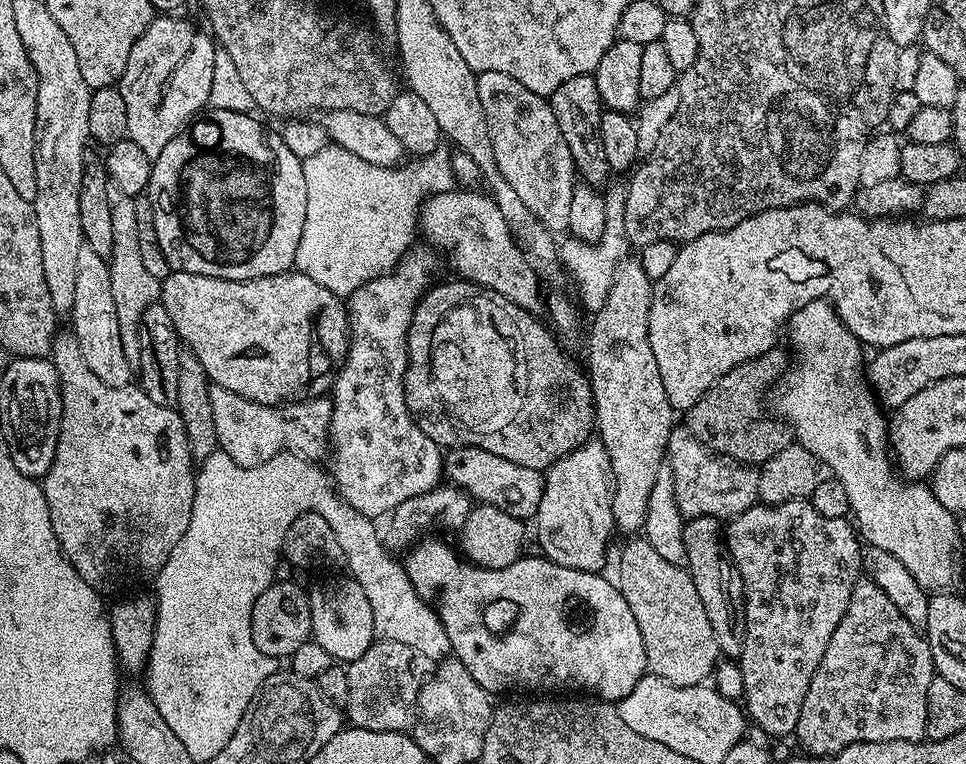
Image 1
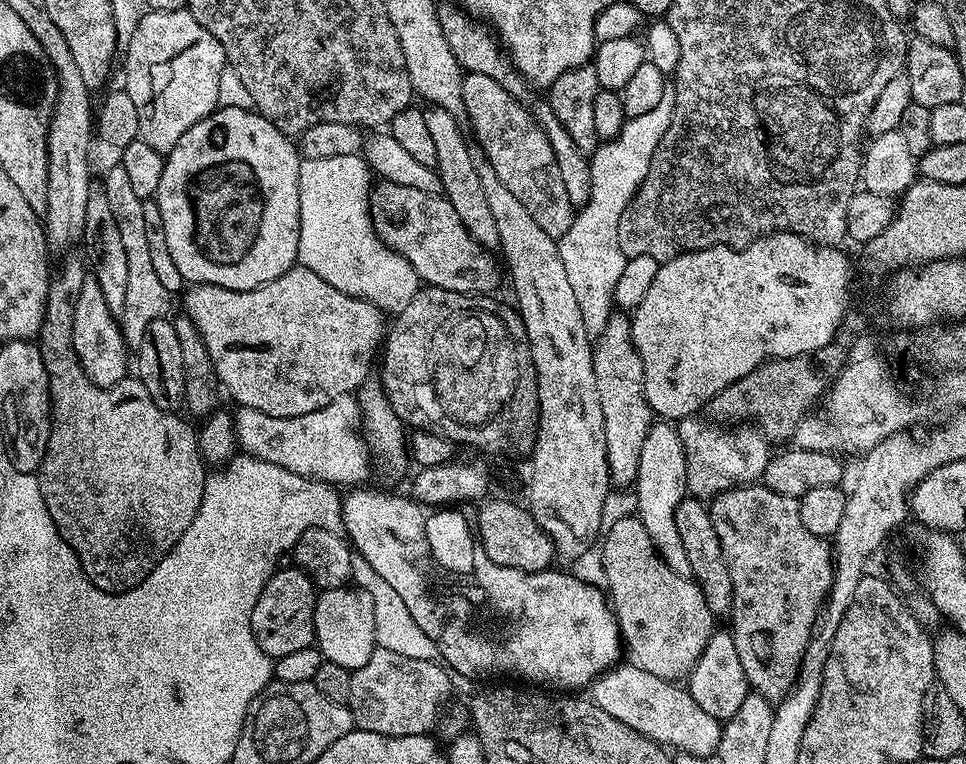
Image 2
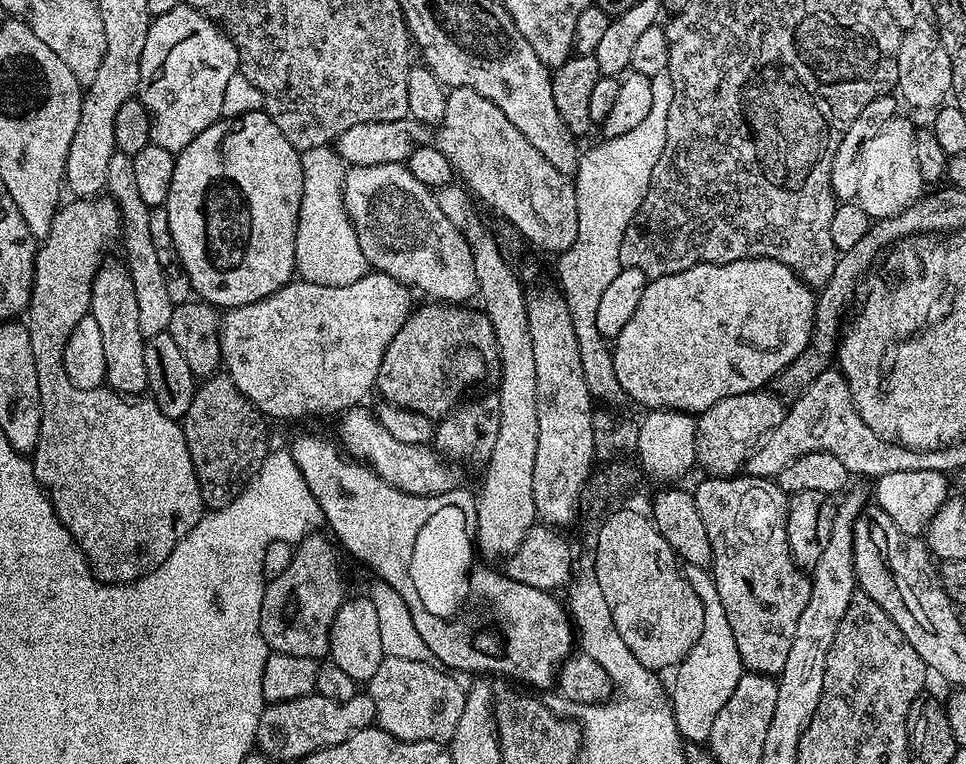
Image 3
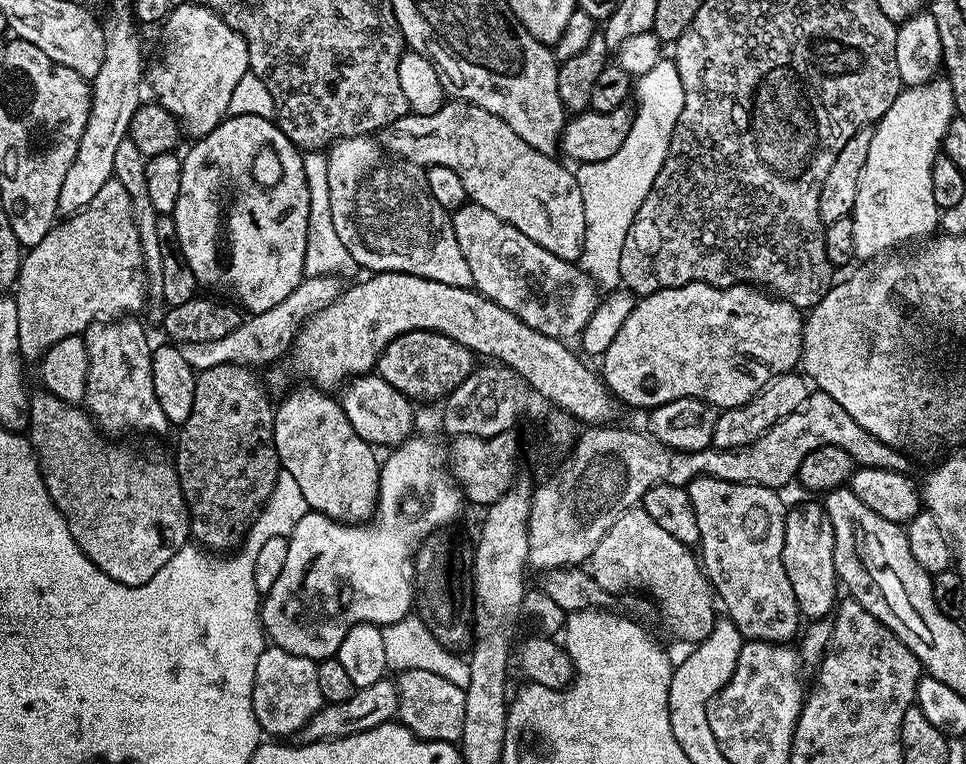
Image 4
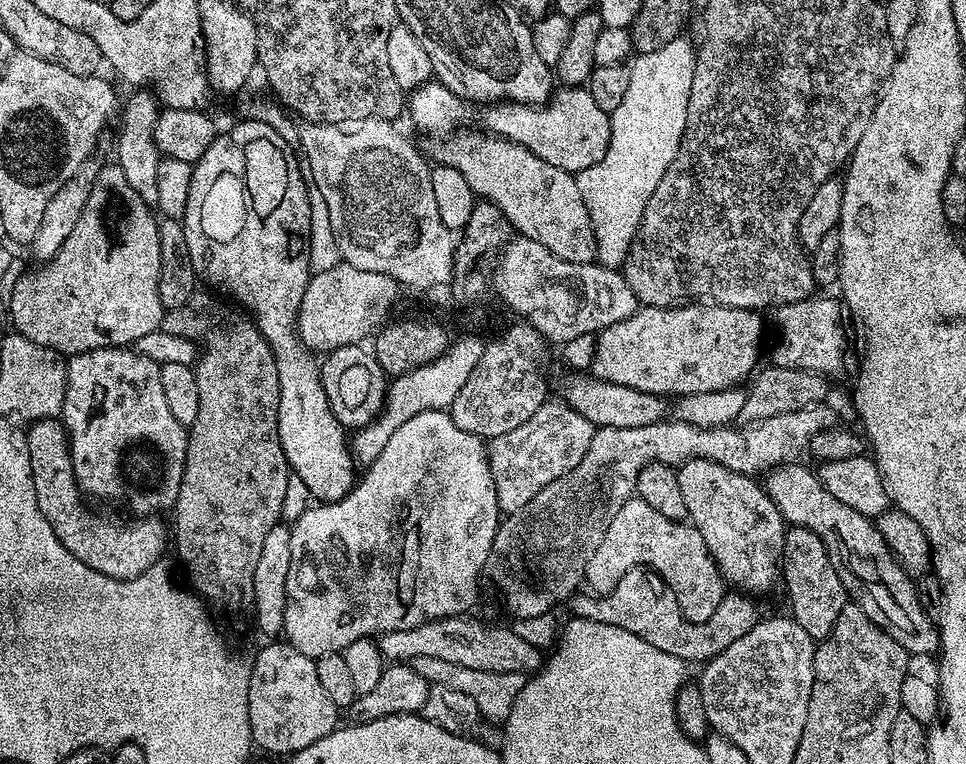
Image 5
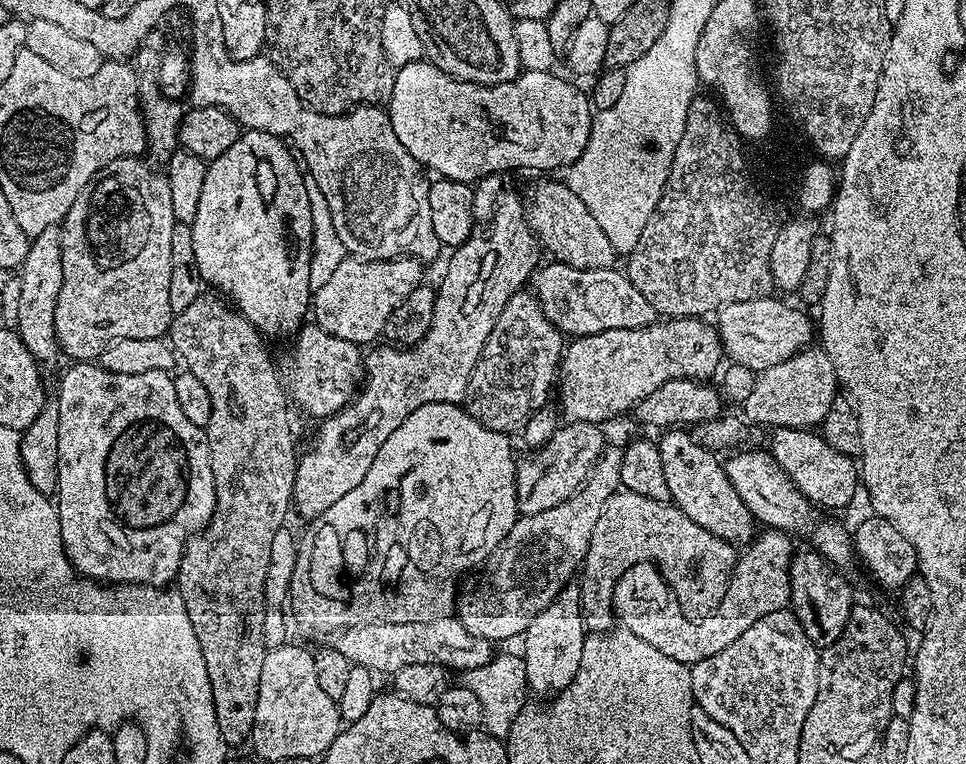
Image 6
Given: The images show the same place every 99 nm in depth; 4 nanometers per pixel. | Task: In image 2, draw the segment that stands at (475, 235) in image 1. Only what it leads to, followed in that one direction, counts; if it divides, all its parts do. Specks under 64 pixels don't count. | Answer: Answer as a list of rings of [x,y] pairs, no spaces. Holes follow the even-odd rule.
[[[385,180],[377,183],[372,189],[368,202],[368,213],[372,216],[372,227],[376,235],[387,248],[393,248],[398,255],[406,258],[410,266],[420,275],[425,285],[442,290],[454,290],[462,294],[492,294],[500,284],[502,268],[492,261],[493,253],[485,250],[462,224],[462,218],[450,206],[450,202],[443,195],[431,196],[422,190],[414,190],[414,186],[398,186],[394,182]]]

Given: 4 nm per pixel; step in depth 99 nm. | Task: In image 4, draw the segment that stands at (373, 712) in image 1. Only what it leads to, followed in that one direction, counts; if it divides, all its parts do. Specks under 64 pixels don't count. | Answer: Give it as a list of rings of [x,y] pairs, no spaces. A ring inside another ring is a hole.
[[[406,670],[399,673],[396,689],[400,692],[399,723],[403,724],[420,740],[441,740],[447,744],[459,741],[462,722],[466,718],[464,689],[446,682],[430,670]]]

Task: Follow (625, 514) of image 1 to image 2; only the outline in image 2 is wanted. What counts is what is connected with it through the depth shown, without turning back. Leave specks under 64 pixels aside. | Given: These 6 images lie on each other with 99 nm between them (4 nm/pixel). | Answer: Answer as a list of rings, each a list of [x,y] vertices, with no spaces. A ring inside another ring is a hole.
[[[614,314],[608,319],[602,334],[595,337],[592,361],[594,382],[598,382],[598,402],[602,402],[602,418],[606,430],[608,474],[613,485],[632,486],[636,483],[639,455],[646,434],[653,426],[654,413],[646,402],[642,358],[632,341],[632,321],[627,315]]]

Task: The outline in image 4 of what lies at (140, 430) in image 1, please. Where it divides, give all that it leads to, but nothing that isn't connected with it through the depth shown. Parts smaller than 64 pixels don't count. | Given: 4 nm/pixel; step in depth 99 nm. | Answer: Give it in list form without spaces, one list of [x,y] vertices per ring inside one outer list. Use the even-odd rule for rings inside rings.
[[[113,178],[106,182],[106,186],[102,186],[102,190],[98,190],[98,195],[92,199],[90,206],[86,206],[81,212],[75,212],[73,216],[61,219],[59,223],[48,231],[46,238],[42,238],[42,242],[38,242],[38,246],[29,248],[23,253],[20,261],[20,273],[17,274],[14,285],[14,299],[18,306],[18,346],[20,347],[20,354],[25,361],[36,362],[39,361],[46,350],[50,350],[50,346],[62,342],[62,338],[70,338],[71,336],[82,334],[95,320],[101,318],[124,318],[129,314],[143,313],[146,308],[147,294],[148,275],[144,273],[142,246],[138,242],[138,226],[134,222],[134,210],[130,206],[130,194],[126,194],[122,182],[118,182]],[[40,390],[36,396],[31,397],[28,405],[28,427],[26,435],[32,442],[32,450],[36,454],[36,462],[40,466],[40,473],[44,479],[46,490],[50,494],[50,498],[54,502],[56,511],[64,515],[64,520],[68,524],[70,534],[74,534],[74,542],[78,542],[78,546],[86,554],[86,558],[90,558],[90,562],[100,572],[104,572],[110,578],[114,578],[114,582],[122,582],[126,586],[142,586],[146,582],[150,582],[150,578],[154,578],[154,574],[158,574],[158,570],[162,570],[162,566],[166,566],[166,562],[170,562],[170,558],[174,558],[174,554],[178,554],[178,550],[190,540],[190,521],[188,518],[188,507],[186,506],[186,498],[182,494],[182,486],[180,479],[176,473],[175,463],[171,459],[163,460],[160,456],[143,456],[140,452],[135,452],[132,448],[127,448],[124,444],[107,444],[105,437],[99,428],[96,427],[91,416],[83,407],[68,404],[58,397],[52,396],[49,392]]]

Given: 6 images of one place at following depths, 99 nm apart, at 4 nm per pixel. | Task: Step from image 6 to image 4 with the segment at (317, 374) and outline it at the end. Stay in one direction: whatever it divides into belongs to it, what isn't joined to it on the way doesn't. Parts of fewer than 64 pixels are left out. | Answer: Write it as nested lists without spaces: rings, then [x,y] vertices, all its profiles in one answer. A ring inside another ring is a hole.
[[[379,374],[352,377],[343,385],[338,399],[346,418],[350,418],[350,426],[354,426],[358,438],[362,438],[367,444],[399,446],[404,441],[411,440],[417,431],[413,401],[394,390],[394,386],[390,386],[390,382],[383,380]]]

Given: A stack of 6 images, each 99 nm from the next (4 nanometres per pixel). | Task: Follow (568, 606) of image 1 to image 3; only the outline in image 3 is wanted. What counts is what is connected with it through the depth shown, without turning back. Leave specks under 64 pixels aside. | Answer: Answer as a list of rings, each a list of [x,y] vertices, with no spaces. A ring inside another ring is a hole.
[[[304,432],[301,436],[294,437],[292,445],[290,445],[294,462],[298,466],[302,478],[306,478],[306,486],[310,486],[310,494],[314,494],[314,498],[324,515],[324,524],[326,528],[329,528],[327,531],[334,537],[335,543],[341,549],[344,547],[354,559],[361,560],[370,571],[376,572],[372,574],[375,574],[384,583],[389,584],[394,590],[398,590],[398,594],[402,594],[402,602],[406,602],[406,606],[410,606],[410,618],[414,618],[414,626],[418,626],[418,634],[422,634],[422,642],[426,642],[426,646],[432,651],[433,657],[445,669],[455,670],[457,673],[492,674],[488,672],[497,672],[500,676],[510,676],[536,688],[548,688],[551,684],[554,684],[564,661],[569,659],[574,652],[574,649],[572,649],[572,644],[574,648],[574,624],[570,619],[570,613],[561,601],[559,604],[555,600],[557,597],[553,593],[546,590],[534,590],[534,586],[514,582],[503,571],[495,572],[492,566],[484,566],[488,568],[480,568],[472,576],[472,559],[477,559],[478,556],[474,539],[476,496],[473,493],[468,493],[464,486],[458,486],[454,490],[443,492],[441,496],[406,494],[402,490],[391,488],[374,469],[368,467],[367,464],[361,464],[359,460],[352,459],[335,439],[332,440],[327,440],[326,437],[319,436],[316,432]]]

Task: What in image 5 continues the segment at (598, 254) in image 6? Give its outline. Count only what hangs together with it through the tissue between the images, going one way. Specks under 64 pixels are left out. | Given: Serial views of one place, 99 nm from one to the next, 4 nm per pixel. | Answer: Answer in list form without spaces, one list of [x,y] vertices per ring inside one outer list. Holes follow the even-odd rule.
[[[456,130],[445,135],[441,144],[433,146],[431,159],[436,164],[449,164],[451,168],[458,170],[458,174],[466,178],[472,193],[481,201],[498,206],[498,210],[519,235],[546,246],[550,254],[558,254],[558,258],[566,262],[593,263],[596,260],[594,226],[590,222],[590,214],[586,214],[586,202],[582,202],[575,175],[566,170],[558,170],[558,166],[550,166],[550,162],[542,162],[538,154],[530,154],[530,150],[526,150],[524,146],[504,140],[501,136],[485,134],[483,131],[464,131]]]

